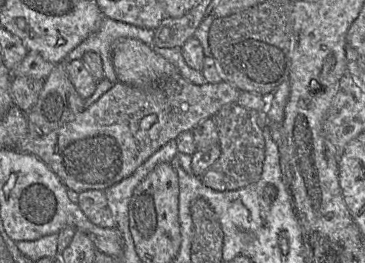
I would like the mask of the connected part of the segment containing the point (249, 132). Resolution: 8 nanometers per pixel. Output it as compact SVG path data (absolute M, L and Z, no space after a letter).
M231 103L223 106L213 117L221 149L219 158L200 177L202 183L219 192L237 190L256 183L262 174L265 141L258 124L258 112Z

